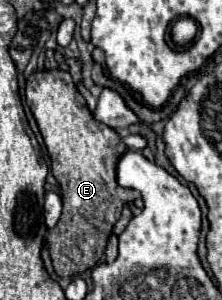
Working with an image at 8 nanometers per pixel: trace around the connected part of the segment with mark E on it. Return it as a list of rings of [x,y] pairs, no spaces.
[[[61,69],[31,73],[25,85],[25,97],[51,155],[51,171],[63,187],[63,215],[57,227],[49,231],[53,269],[57,275],[75,277],[101,261],[123,205],[141,197],[139,191],[125,189],[117,183],[117,163],[129,147],[113,127],[93,117],[71,75]]]

